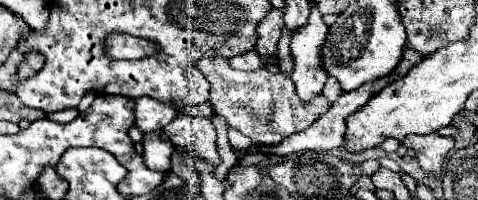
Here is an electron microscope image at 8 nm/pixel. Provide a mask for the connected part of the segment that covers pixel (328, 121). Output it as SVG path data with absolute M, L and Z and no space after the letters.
M406 48L400 66L396 66L396 70L392 70L392 74L388 74L388 78L380 78L380 80L376 80L376 82L372 82L372 84L364 84L364 86L360 86L360 90L344 92L344 94L340 96L340 100L338 100L336 104L332 104L330 110L328 110L326 114L322 114L310 128L306 128L306 130L302 130L302 132L298 132L298 134L286 138L286 140L280 142L278 146L260 146L258 150L260 150L260 152L270 152L270 154L288 156L288 154L304 152L304 150L334 150L334 148L340 148L340 146L344 144L344 122L346 122L346 118L348 118L350 114L354 114L356 110L360 110L360 108L362 108L374 94L378 94L382 88L386 88L388 84L392 84L392 82L396 82L398 78L402 78L402 76L408 72L408 68L412 68L412 66L418 64L420 60L422 60L422 54L420 54L420 52Z

